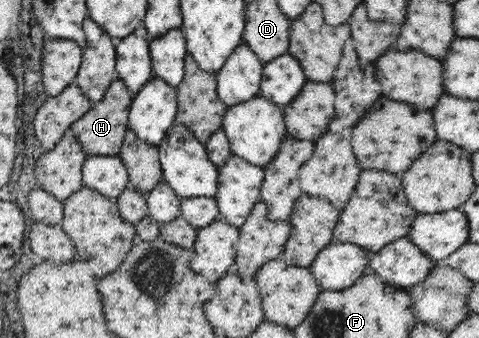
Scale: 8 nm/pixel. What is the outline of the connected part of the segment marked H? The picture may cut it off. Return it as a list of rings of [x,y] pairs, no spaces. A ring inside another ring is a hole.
[[[116,79],[109,85],[104,97],[98,103],[93,102],[92,107],[71,125],[70,129],[75,133],[88,156],[119,156],[125,133],[129,130],[128,116],[133,99],[133,94],[124,82]]]

